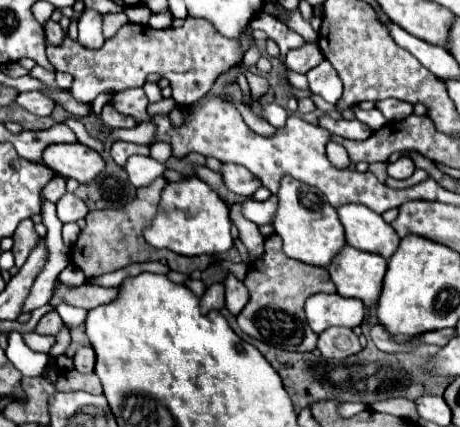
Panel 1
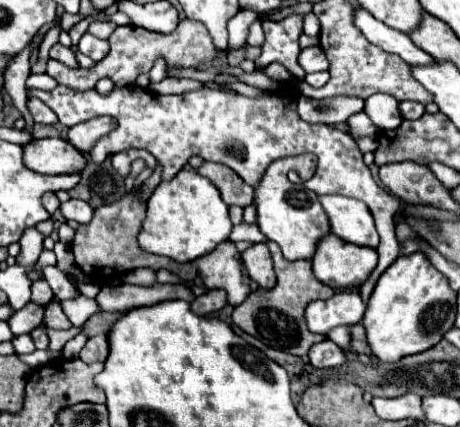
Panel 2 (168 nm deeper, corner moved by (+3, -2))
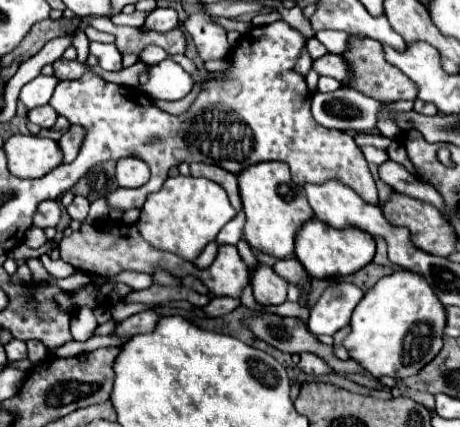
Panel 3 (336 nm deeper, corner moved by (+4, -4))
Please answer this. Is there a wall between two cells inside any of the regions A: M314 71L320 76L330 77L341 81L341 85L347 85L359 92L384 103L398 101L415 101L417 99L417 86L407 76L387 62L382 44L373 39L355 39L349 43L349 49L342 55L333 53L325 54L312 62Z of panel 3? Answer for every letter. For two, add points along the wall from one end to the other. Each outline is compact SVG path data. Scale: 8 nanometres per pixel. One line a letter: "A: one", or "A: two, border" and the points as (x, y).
A: two, border (342, 54), (353, 76), (352, 80), (346, 84)

